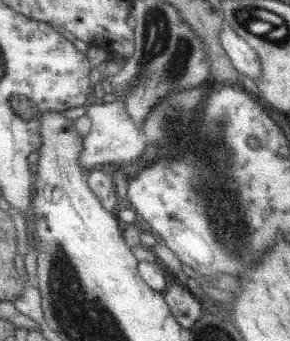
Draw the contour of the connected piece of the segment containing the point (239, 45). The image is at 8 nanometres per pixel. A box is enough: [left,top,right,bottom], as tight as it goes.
[220,23,261,81]

